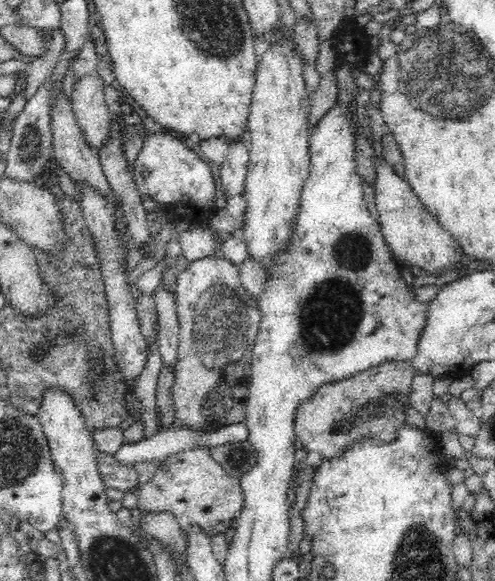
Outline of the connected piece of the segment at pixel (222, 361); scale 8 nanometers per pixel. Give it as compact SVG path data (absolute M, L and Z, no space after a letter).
M209 256L196 261L191 261L187 268L181 271L176 276L175 284L175 303L177 303L177 319L179 319L179 344L178 354L174 370L174 381L171 387L172 407L175 409L174 421L171 425L180 425L180 428L191 430L199 430L200 432L210 432L211 430L221 429L239 421L245 420L247 406L247 395L249 392L249 382L252 366L252 350L258 335L260 325L260 310L258 302L255 298L243 287L239 279L239 267L235 266L229 259L223 256Z

